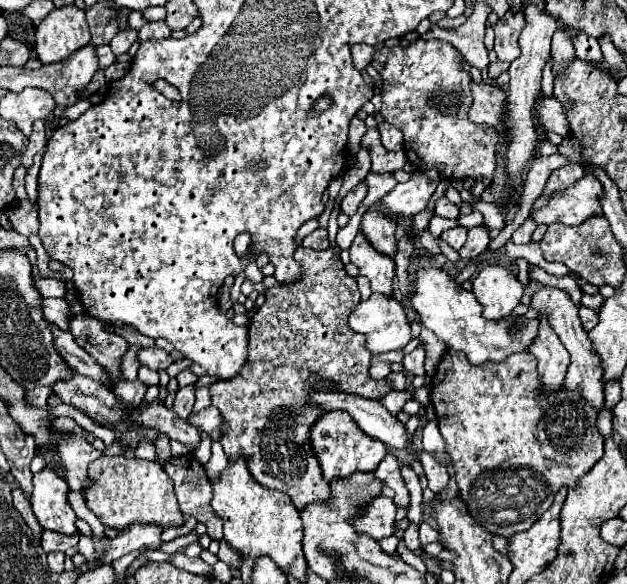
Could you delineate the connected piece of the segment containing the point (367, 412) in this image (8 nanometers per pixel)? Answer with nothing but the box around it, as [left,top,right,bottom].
[307,391,409,449]

